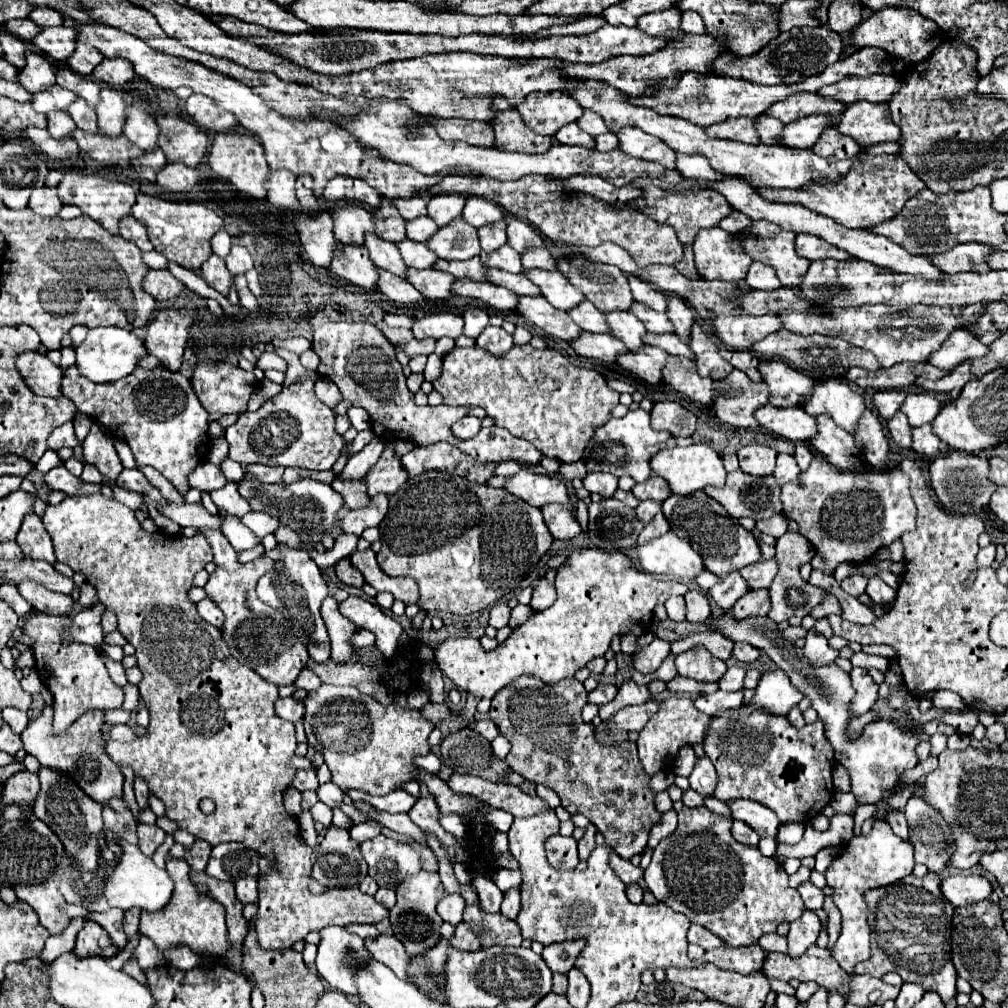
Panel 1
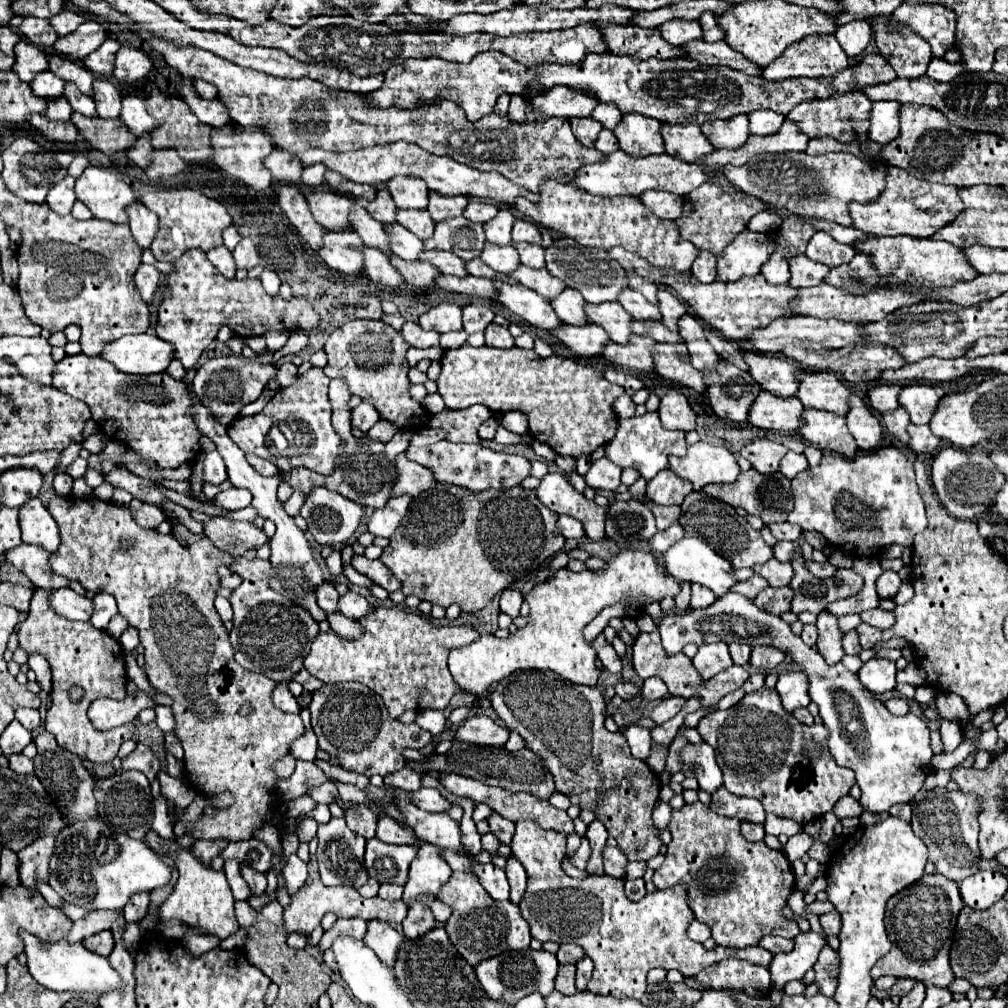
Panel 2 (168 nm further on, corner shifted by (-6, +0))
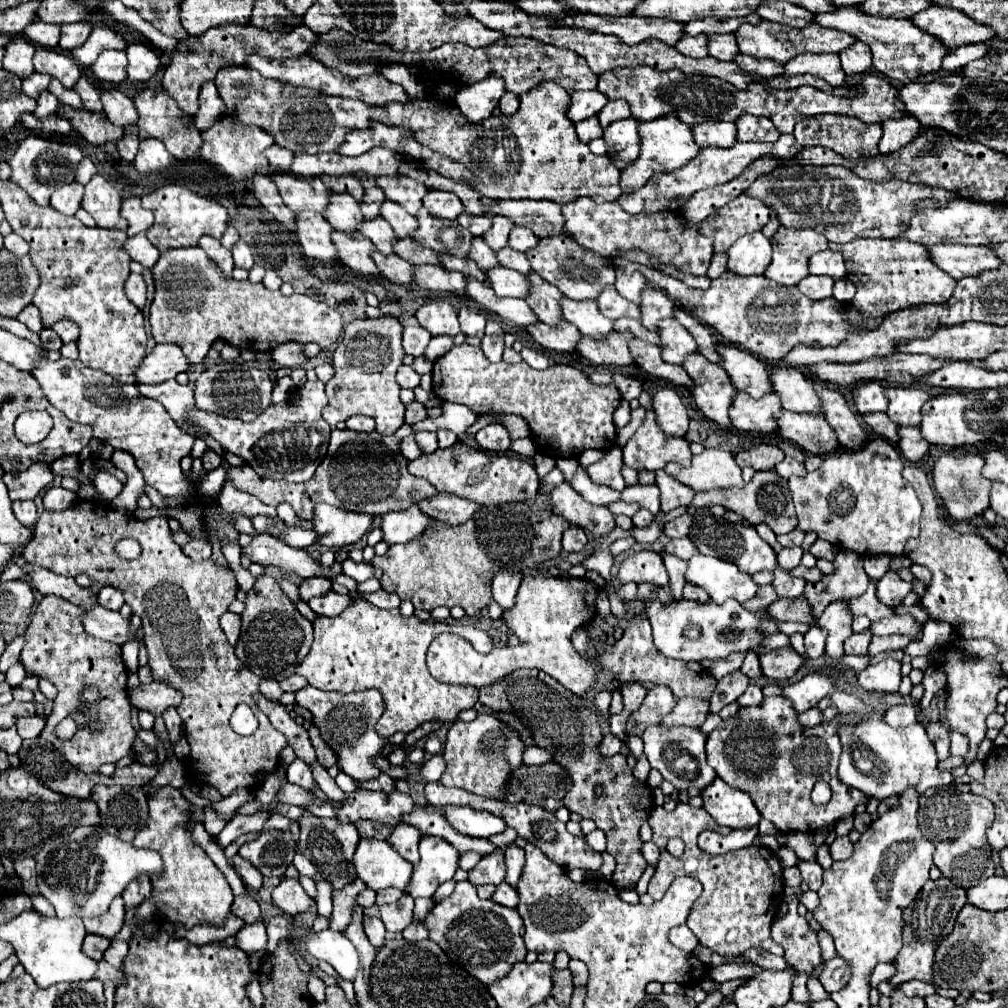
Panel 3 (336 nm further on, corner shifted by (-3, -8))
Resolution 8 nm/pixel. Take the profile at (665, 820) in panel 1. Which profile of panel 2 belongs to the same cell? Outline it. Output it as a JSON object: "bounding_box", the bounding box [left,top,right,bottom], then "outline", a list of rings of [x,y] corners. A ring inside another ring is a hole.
{"bounding_box":[653,800,671,830],"outline":[[[659,800],[659,802],[657,802],[657,806],[655,806],[653,822],[655,822],[655,826],[657,826],[659,830],[665,830],[665,828],[667,828],[667,824],[669,824],[669,820],[671,820],[671,806]]]}

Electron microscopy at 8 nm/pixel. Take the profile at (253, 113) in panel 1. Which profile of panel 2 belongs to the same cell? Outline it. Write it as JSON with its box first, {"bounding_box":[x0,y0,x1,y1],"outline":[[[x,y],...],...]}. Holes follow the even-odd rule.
{"bounding_box":[297,140,539,204],"outline":[[[399,140],[399,142],[391,142],[385,146],[375,146],[375,148],[363,148],[359,152],[327,152],[321,148],[311,148],[307,152],[299,152],[297,154],[299,160],[303,162],[303,166],[309,164],[325,164],[329,170],[339,172],[341,176],[353,180],[353,182],[361,182],[361,184],[369,184],[369,186],[377,186],[377,184],[385,184],[387,180],[391,180],[393,176],[417,176],[423,178],[427,182],[429,190],[435,190],[443,196],[475,196],[475,198],[493,198],[499,204],[515,204],[517,198],[527,198],[531,202],[539,202],[539,194],[529,192],[523,186],[513,184],[511,180],[507,180],[505,176],[497,174],[497,172],[481,172],[475,168],[469,168],[465,164],[455,162],[449,156],[435,156],[425,152],[423,148]]]}

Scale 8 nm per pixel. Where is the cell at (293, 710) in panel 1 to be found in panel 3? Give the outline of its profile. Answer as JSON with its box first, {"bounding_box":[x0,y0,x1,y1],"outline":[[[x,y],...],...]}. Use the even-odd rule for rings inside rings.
{"bounding_box":[260,680,284,702],"outline":[[[262,680],[260,682],[260,692],[264,698],[272,700],[272,702],[278,702],[280,696],[284,694],[284,690],[280,688],[280,684],[276,680]]]}

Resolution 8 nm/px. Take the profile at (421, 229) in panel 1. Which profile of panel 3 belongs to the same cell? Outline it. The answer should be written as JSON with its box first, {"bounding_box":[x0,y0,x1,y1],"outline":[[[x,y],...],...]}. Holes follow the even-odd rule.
{"bounding_box":[380,200,418,238],"outline":[[[384,200],[380,214],[382,214],[382,218],[388,220],[388,224],[392,226],[396,236],[410,236],[410,238],[414,236],[414,232],[418,228],[418,220],[416,220],[416,216],[404,212],[404,208],[400,208],[398,204]]]}

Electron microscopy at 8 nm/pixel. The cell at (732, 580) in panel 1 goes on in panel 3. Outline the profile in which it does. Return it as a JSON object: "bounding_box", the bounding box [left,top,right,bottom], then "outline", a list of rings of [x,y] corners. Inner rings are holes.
{"bounding_box":[742,584,778,612],"outline":[[[766,584],[766,586],[760,586],[758,592],[756,592],[756,596],[754,596],[752,600],[746,600],[742,606],[744,606],[746,610],[756,612],[756,610],[764,610],[764,608],[770,606],[774,600],[778,600],[778,594],[774,592],[774,588],[772,588],[770,584]]]}

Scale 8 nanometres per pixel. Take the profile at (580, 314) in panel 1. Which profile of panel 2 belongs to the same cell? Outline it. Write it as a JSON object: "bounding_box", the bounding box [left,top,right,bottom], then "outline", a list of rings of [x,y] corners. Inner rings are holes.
{"bounding_box":[551,286,587,326],"outline":[[[569,286],[557,298],[551,300],[551,306],[555,314],[559,316],[559,320],[571,326],[587,324],[587,318],[583,318],[583,304],[585,304],[583,296],[579,296],[579,292],[575,292]]]}

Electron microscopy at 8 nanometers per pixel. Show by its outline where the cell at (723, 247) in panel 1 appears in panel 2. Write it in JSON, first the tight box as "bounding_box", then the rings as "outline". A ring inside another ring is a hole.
{"bounding_box":[717,230,773,282],"outline":[[[743,230],[717,256],[717,278],[723,282],[731,282],[743,276],[755,276],[771,254],[773,238],[769,234]]]}

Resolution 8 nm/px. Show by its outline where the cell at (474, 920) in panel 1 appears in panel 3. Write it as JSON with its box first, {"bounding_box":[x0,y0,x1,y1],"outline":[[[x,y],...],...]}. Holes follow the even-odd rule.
{"bounding_box":[424,880,528,984],"outline":[[[468,880],[458,882],[454,892],[428,912],[424,926],[428,928],[430,938],[482,984],[496,982],[510,972],[516,962],[522,962],[528,952],[524,946],[524,924],[520,914],[492,900],[478,898],[476,888]]]}

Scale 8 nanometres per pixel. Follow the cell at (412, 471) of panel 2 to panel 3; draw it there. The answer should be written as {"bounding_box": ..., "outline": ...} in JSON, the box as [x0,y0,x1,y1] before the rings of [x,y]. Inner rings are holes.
{"bounding_box":[418,492,480,526],"outline":[[[438,492],[436,496],[432,496],[428,500],[420,500],[418,506],[424,514],[428,514],[432,518],[440,518],[452,526],[466,522],[472,516],[472,512],[476,512],[480,508],[480,504],[462,500],[458,496],[448,496],[448,492]]]}

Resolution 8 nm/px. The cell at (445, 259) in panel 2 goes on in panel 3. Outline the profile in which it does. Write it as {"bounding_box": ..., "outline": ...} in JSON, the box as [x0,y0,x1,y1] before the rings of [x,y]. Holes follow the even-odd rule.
{"bounding_box":[394,238,442,266],"outline":[[[398,238],[394,242],[394,252],[400,258],[414,264],[414,266],[420,266],[420,264],[438,264],[438,266],[442,266],[442,260],[434,250],[422,248],[416,240],[410,240],[410,238]]]}

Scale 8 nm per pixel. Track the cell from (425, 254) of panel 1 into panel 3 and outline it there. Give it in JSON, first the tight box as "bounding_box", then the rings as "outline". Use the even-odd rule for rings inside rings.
{"bounding_box":[358,216,396,256],"outline":[[[378,216],[376,220],[366,220],[366,222],[362,222],[362,226],[360,226],[358,230],[360,230],[366,238],[370,238],[384,256],[388,256],[388,254],[394,252],[394,240],[396,240],[396,238],[394,238],[394,234],[392,234],[390,224],[388,224],[382,216]]]}

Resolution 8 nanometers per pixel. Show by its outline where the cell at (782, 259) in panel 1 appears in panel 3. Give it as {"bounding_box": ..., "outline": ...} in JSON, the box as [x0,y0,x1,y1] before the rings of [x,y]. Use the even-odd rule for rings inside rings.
{"bounding_box":[798,274,834,300],"outline":[[[810,274],[800,282],[798,288],[812,300],[824,300],[824,298],[832,296],[832,286],[834,286],[834,280],[830,276],[812,276]]]}

